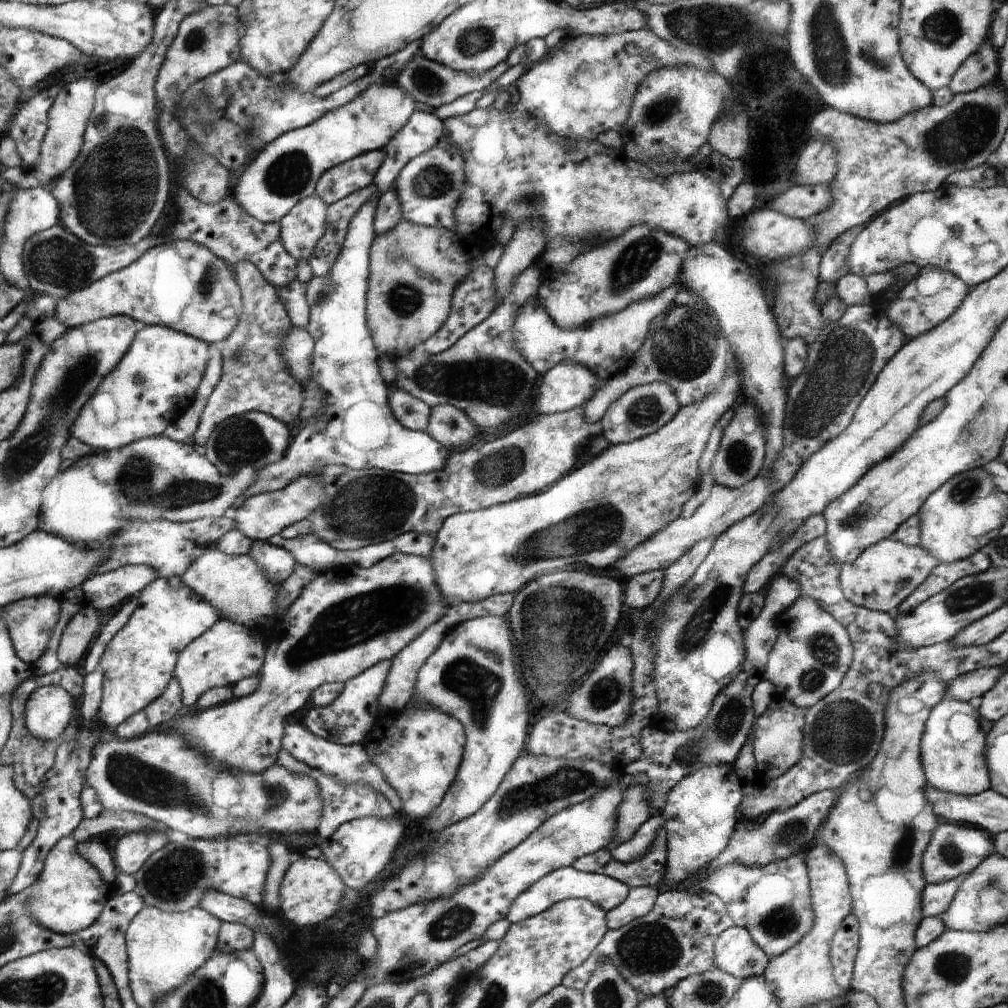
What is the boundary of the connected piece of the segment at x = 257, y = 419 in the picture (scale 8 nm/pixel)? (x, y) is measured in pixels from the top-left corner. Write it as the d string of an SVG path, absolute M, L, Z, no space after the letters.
M248 411L225 418L214 428L212 436L205 444L205 457L217 467L222 475L233 475L245 466L259 471L283 458L292 441L290 432L296 432L296 430L272 415Z

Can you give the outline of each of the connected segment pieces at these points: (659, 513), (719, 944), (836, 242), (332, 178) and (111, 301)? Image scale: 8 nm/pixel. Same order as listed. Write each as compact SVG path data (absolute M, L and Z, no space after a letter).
M731 358L729 373L721 384L702 400L681 406L673 420L656 433L629 443L610 444L608 449L588 459L545 493L450 516L435 536L429 556L437 571L437 585L446 598L446 604L480 602L500 593L515 594L530 581L570 564L586 564L602 570L676 521L701 479L701 454L705 452L709 437L726 410L734 407L738 381L737 366Z
M737 924L717 938L715 953L715 968L743 980L763 975L769 962L746 928Z
M856 225L846 232L837 236L821 254L821 263L819 264L819 278L821 282L830 283L835 286L837 282L846 273L849 272L847 267L847 254L853 240L864 230L865 226Z
M380 149L334 165L317 182L314 196L331 205L357 190L372 185L374 175L384 157L383 149Z
M186 239L160 241L144 251L132 264L108 273L56 301L54 318L60 320L66 328L79 327L107 316L126 315L145 325L165 326L215 345L233 333L244 309L241 287L238 286L231 266L218 258L209 247Z

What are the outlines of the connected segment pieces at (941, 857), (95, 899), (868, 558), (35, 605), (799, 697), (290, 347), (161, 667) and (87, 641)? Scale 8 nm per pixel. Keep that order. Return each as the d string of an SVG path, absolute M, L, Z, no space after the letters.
M939 824L922 857L922 872L927 883L943 883L971 873L985 858L995 853L992 834L968 824Z
M70 835L61 838L46 855L43 871L38 880L30 886L29 909L35 921L60 934L80 933L81 930L88 929L101 916L106 901L114 895L114 884L108 884L102 878L101 871L81 855L77 850L77 843L77 840Z
M890 536L865 548L852 562L844 563L839 572L839 581L844 596L850 602L870 610L890 613L893 608L898 608L926 580L926 577L938 564L940 564L939 560L935 559L933 554L930 554L923 546L907 545Z
M51 596L25 598L13 602L12 605L6 605L1 609L1 614L13 641L14 650L25 663L34 664L35 660L46 652L50 635L58 622L58 614L60 614L58 600Z
M804 595L788 607L781 629L769 651L765 678L775 685L778 697L804 710L812 708L841 685L853 661L853 644L847 628L822 610L813 599Z
M293 326L285 338L284 360L302 386L310 382L313 370L314 337L308 329Z
M160 576L142 589L136 610L110 640L95 668L105 676L98 713L101 727L117 728L160 698L176 675L177 661L186 645L208 632L222 618L225 615L186 586L180 577Z
M83 603L82 608L65 624L57 657L64 666L80 667L98 631L96 609Z

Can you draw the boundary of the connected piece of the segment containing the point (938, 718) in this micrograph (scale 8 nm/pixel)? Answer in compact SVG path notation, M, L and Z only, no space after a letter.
M945 696L934 706L925 722L925 729L919 747L928 786L950 794L964 796L977 795L991 788L991 778L985 759L986 734L980 728L978 709L972 707L968 701L964 702L954 697Z

